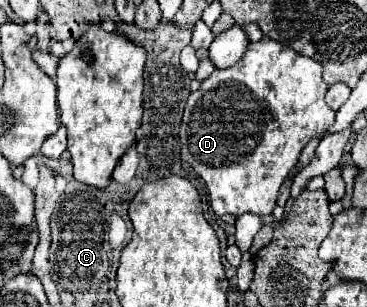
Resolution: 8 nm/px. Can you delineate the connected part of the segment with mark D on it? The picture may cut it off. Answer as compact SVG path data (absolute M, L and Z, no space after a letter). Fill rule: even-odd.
M269 37L251 43L245 55L229 69L215 69L201 89L189 95L185 105L179 138L180 157L205 181L209 193L209 205L215 215L269 215L275 209L279 187L297 165L303 147L333 123L335 111L327 107L325 91L327 83L321 77L321 63L295 53L279 41Z

